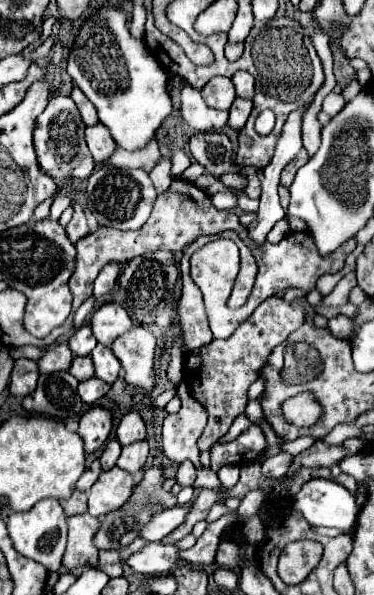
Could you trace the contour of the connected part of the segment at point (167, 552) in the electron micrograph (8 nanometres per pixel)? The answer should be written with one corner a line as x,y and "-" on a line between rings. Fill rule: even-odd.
151,542
141,552
131,554
127,558
127,564
141,574
149,576
167,576
177,566
179,560
179,548
173,544
163,542

